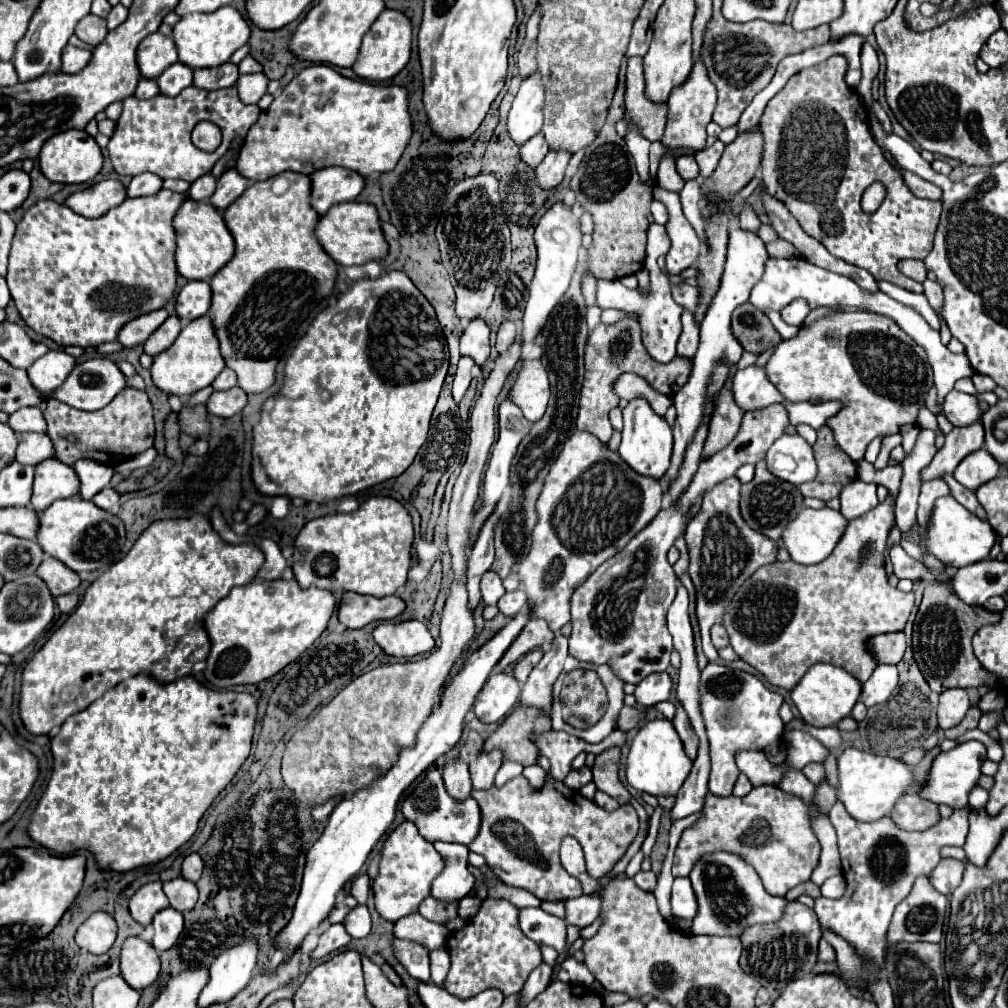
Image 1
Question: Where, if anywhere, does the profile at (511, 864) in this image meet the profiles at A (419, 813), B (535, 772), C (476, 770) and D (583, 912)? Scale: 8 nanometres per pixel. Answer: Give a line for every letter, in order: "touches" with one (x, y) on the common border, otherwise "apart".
A: touches (481, 818)
B: touches (530, 782)
C: touches (482, 789)
D: touches (574, 898)

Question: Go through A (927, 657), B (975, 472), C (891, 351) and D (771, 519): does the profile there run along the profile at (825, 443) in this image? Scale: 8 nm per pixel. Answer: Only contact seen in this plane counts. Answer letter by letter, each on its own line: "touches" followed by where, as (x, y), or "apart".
A: apart
B: apart
C: touches (837, 443)
D: touches (801, 491)

